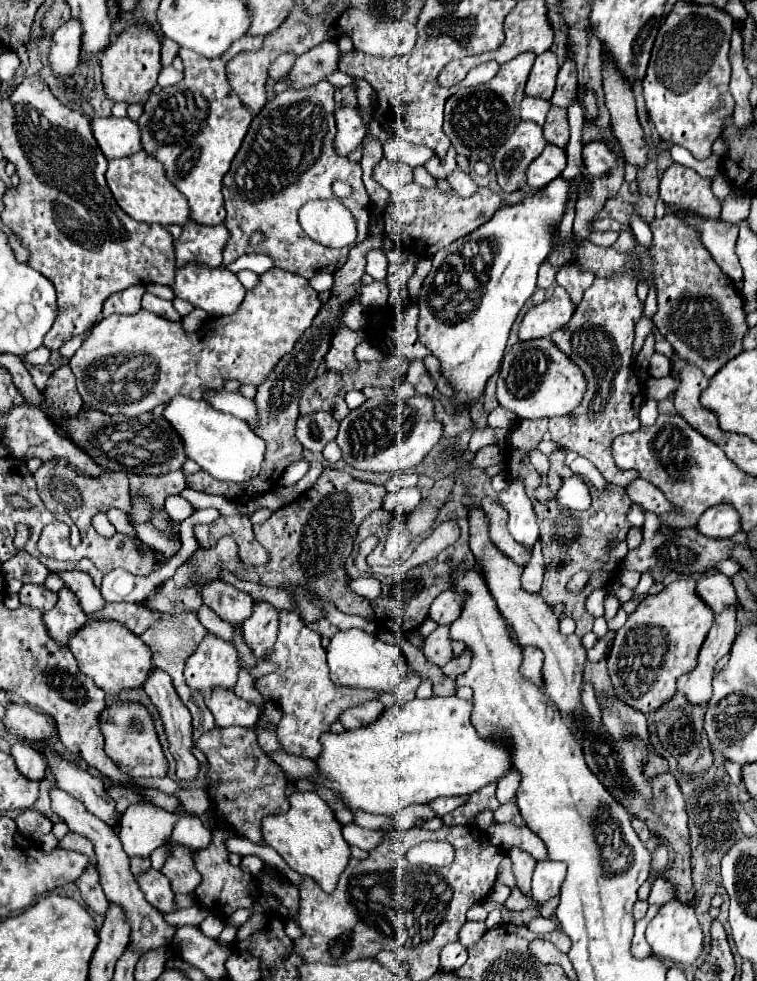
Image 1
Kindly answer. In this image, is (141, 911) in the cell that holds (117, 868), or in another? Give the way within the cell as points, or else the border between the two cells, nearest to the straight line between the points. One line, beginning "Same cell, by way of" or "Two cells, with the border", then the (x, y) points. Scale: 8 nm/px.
Same cell, by way of (123, 873), (130, 904)

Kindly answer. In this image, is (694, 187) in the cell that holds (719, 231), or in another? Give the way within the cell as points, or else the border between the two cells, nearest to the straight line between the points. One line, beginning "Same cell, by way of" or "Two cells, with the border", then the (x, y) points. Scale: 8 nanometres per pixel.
Two cells, with the border (677, 212), (685, 213), (685, 211), (687, 210), (689, 211), (689, 213), (695, 213), (696, 216), (705, 217), (707, 219), (716, 219), (720, 217)

